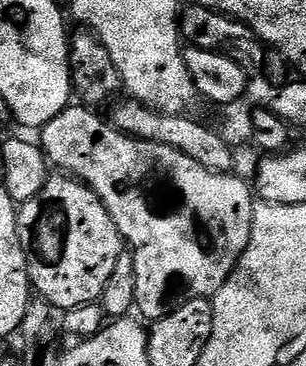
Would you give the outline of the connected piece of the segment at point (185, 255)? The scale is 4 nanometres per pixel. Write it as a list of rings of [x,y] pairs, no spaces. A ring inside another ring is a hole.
[[[68,106],[51,122],[47,122],[44,128],[39,132],[39,143],[45,150],[49,158],[50,165],[57,164],[62,173],[68,174],[81,181],[82,184],[88,184],[98,198],[103,202],[103,206],[111,214],[115,226],[119,230],[122,241],[127,245],[135,262],[135,308],[146,321],[156,322],[163,317],[168,316],[174,308],[180,308],[186,300],[200,300],[202,298],[212,298],[217,295],[217,291],[227,282],[227,278],[235,270],[247,242],[251,238],[251,226],[253,225],[253,205],[255,203],[255,192],[252,187],[244,184],[242,177],[237,174],[227,172],[212,172],[207,170],[207,166],[199,166],[195,158],[183,154],[179,149],[172,148],[159,142],[150,140],[140,140],[137,136],[129,136],[113,127],[108,119],[96,116],[94,109],[89,106]]]

